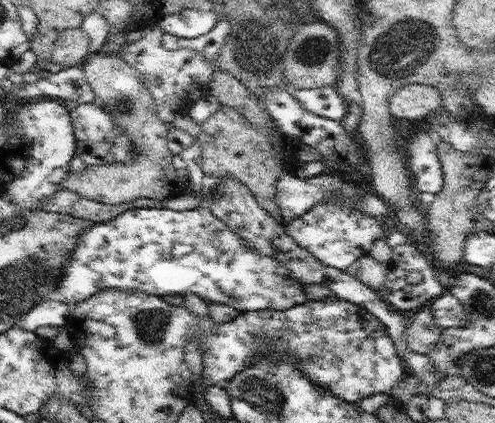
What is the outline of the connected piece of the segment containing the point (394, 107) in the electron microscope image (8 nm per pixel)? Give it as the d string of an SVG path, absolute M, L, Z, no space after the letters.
M408 84L390 98L390 114L395 119L425 122L441 108L439 89L426 84Z

